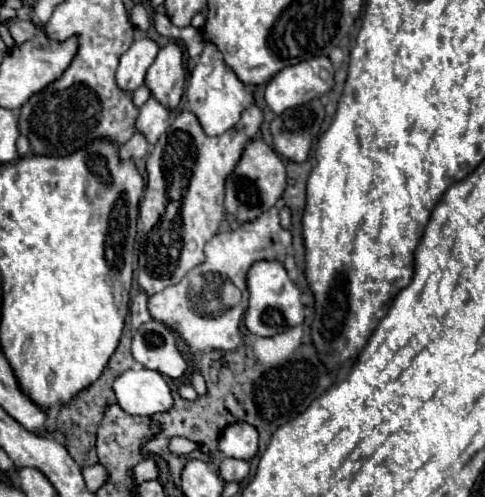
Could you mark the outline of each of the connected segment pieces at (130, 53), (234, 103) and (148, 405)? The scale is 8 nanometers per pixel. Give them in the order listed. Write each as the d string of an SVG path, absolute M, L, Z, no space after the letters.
M140 37L134 45L120 57L116 83L122 91L134 93L138 87L144 85L144 77L148 67L154 63L158 55L158 45L152 39Z
M206 43L202 57L194 67L186 87L188 109L198 117L204 133L210 137L222 135L228 129L232 129L240 121L242 111L252 103L252 91L246 89L246 85L236 77L236 73L230 67L226 69L226 63L218 55L222 53L216 49L216 45Z
M134 367L122 373L114 385L118 405L128 415L150 417L170 409L172 393L166 379L152 369Z

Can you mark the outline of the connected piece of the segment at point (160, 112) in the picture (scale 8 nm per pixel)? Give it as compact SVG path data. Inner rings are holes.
M150 97L140 109L140 115L136 119L136 133L144 135L146 141L154 145L168 125L170 125L170 111L162 107L158 101L154 101L154 97Z

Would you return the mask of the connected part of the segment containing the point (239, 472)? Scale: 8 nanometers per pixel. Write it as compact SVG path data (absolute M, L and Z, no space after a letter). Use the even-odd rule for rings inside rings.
M224 457L220 463L220 475L224 481L242 481L248 475L248 471L250 471L248 461Z

